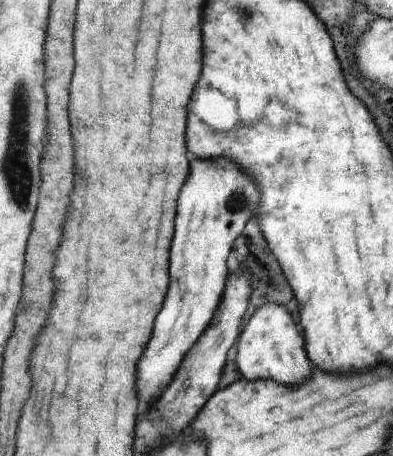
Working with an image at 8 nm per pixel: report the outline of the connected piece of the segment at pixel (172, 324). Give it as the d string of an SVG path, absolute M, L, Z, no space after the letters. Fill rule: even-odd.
M226 157L200 158L190 162L190 182L186 182L186 190L182 190L182 202L178 202L178 234L174 234L174 250L170 250L170 298L166 298L166 310L162 310L162 314L158 314L158 326L154 326L154 338L150 338L150 342L146 346L146 354L142 354L142 366L138 366L138 398L142 398L144 402L152 402L154 398L158 398L162 394L162 390L172 382L174 372L181 368L189 350L197 344L205 330L210 326L217 310L221 306L222 294L225 294L224 284L228 280L226 258L228 258L228 254L230 254L230 250L234 246L234 240L243 233L248 220L258 214L260 206L261 190L255 178L240 163Z

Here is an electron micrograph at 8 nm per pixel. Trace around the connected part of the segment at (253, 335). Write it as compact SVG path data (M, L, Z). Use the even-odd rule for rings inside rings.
M266 304L252 314L238 338L238 352L235 364L246 380L276 380L284 386L302 384L312 376L312 366L304 350L304 338L296 330L294 320L286 308Z

